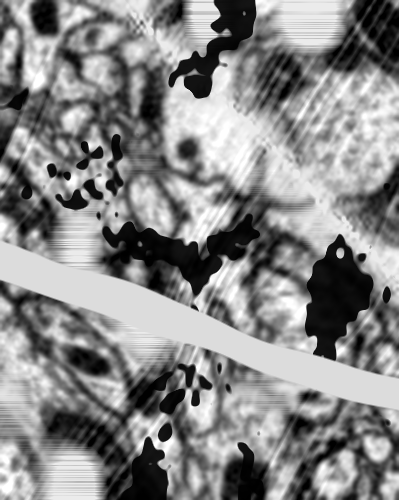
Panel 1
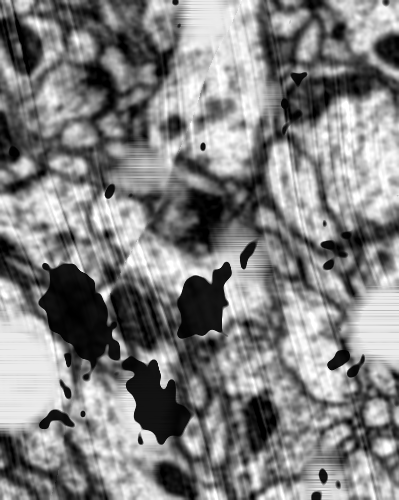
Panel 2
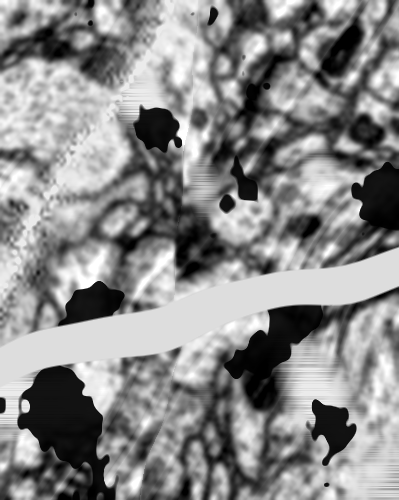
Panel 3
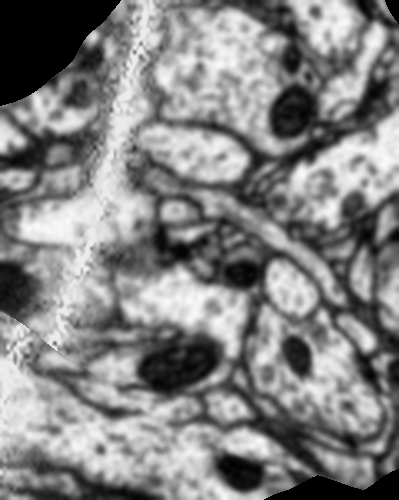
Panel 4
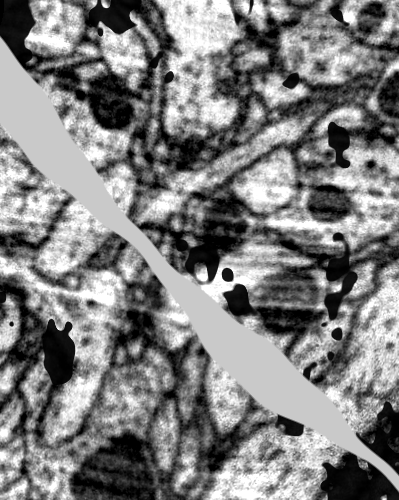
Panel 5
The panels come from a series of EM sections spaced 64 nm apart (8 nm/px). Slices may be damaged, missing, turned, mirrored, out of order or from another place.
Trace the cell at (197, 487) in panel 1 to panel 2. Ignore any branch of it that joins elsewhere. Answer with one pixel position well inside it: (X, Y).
(197, 391)

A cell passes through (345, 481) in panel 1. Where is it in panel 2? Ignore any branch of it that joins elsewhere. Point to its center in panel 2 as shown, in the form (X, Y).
(332, 441)

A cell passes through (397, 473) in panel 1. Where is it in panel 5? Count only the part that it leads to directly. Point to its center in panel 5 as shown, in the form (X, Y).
(16, 495)

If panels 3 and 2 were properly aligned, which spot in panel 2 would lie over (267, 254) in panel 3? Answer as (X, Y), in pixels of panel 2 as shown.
(105, 259)

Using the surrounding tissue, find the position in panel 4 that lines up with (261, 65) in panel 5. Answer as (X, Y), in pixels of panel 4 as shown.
(382, 226)

